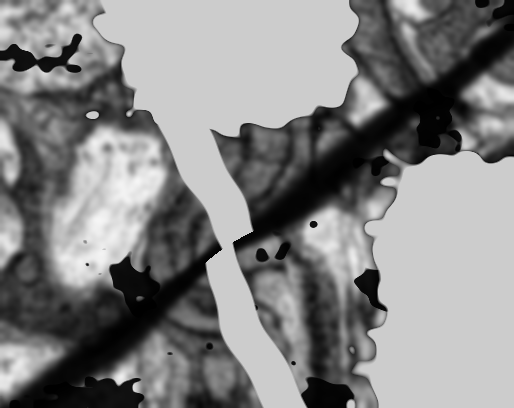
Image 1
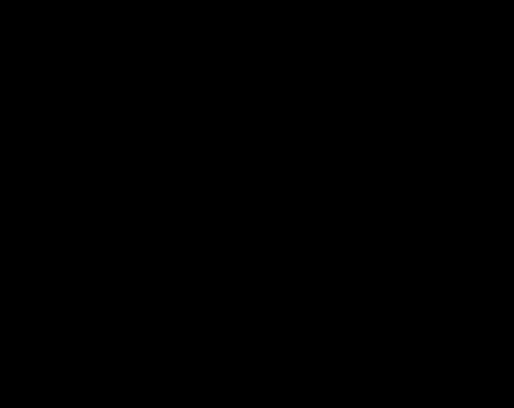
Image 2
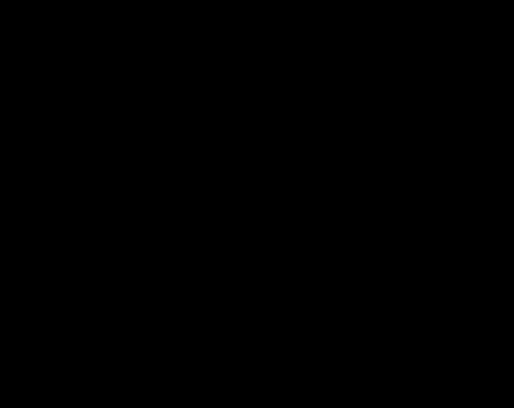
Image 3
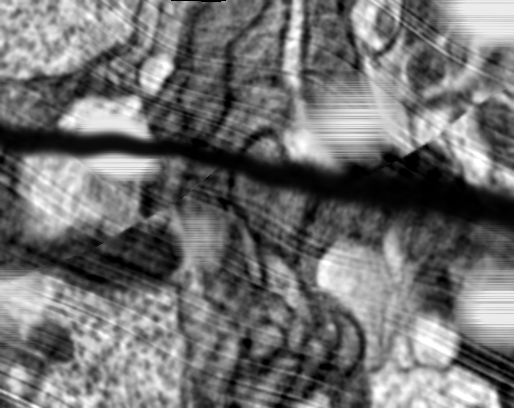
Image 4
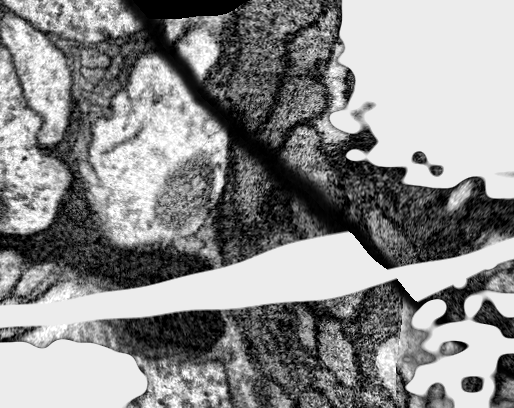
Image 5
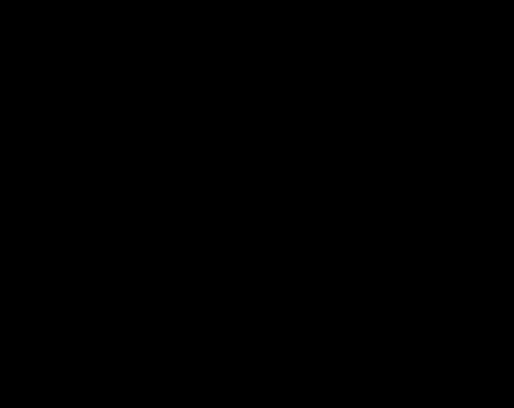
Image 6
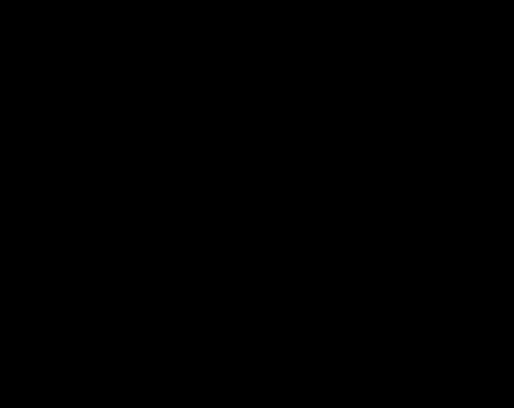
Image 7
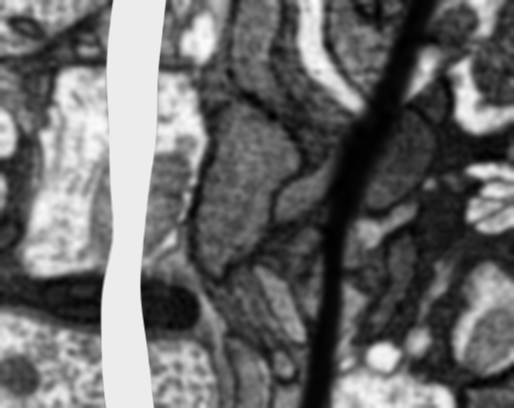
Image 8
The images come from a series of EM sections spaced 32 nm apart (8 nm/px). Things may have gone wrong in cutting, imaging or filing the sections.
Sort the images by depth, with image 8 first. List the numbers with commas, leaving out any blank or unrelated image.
8, 5, 4, 1

